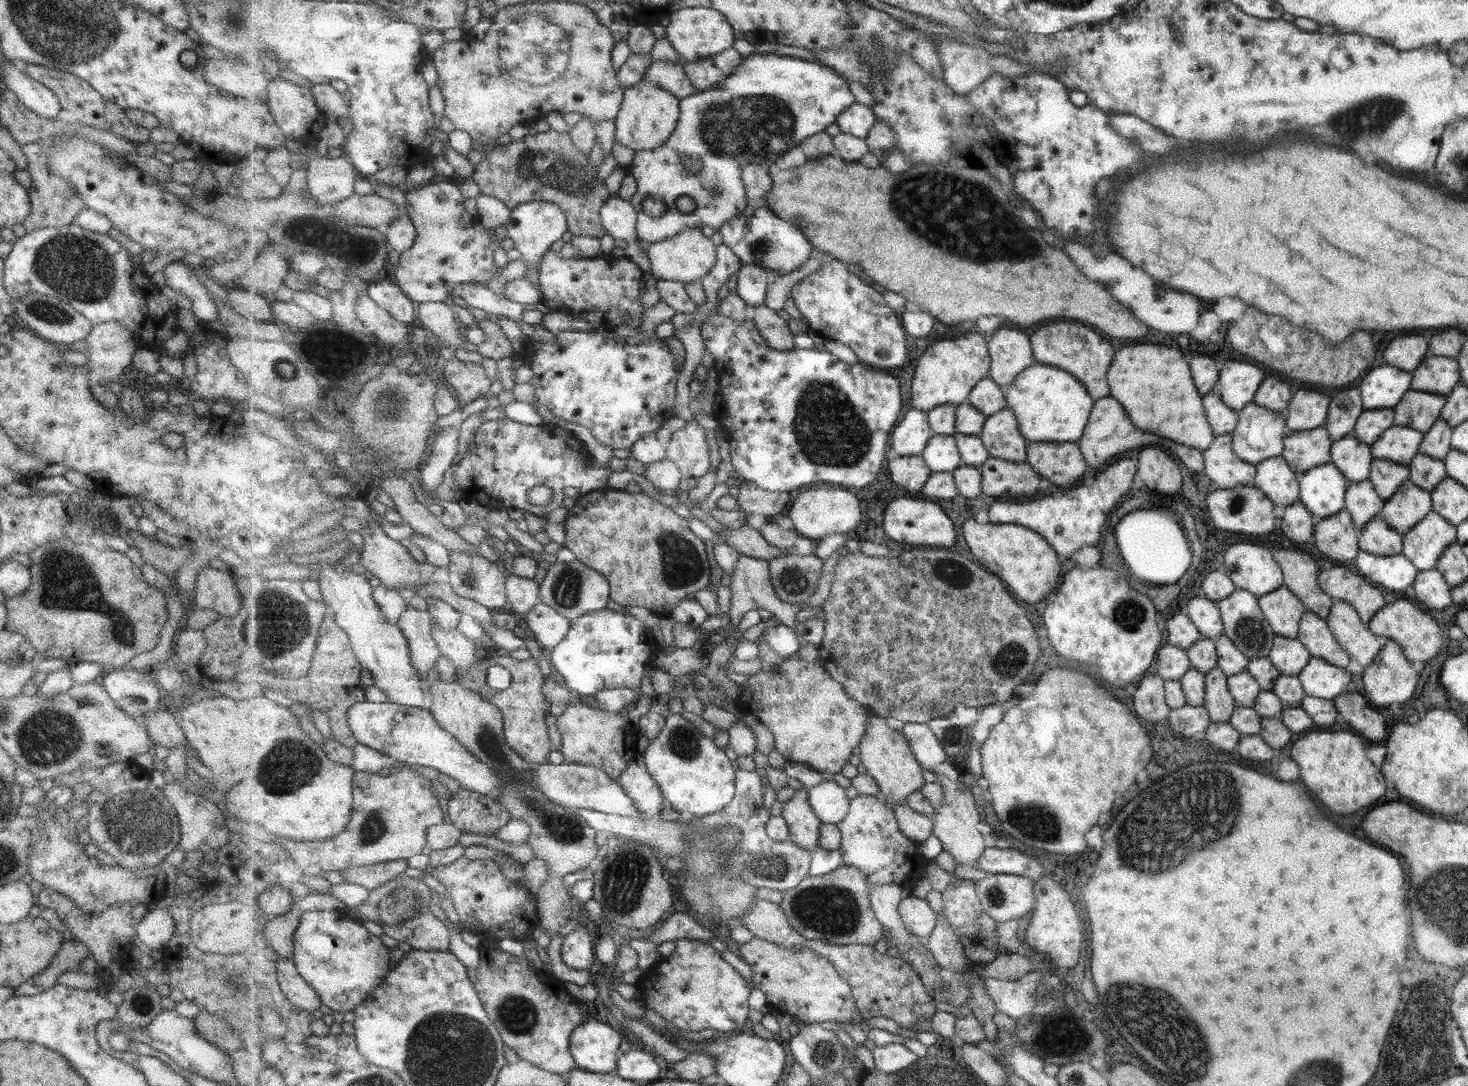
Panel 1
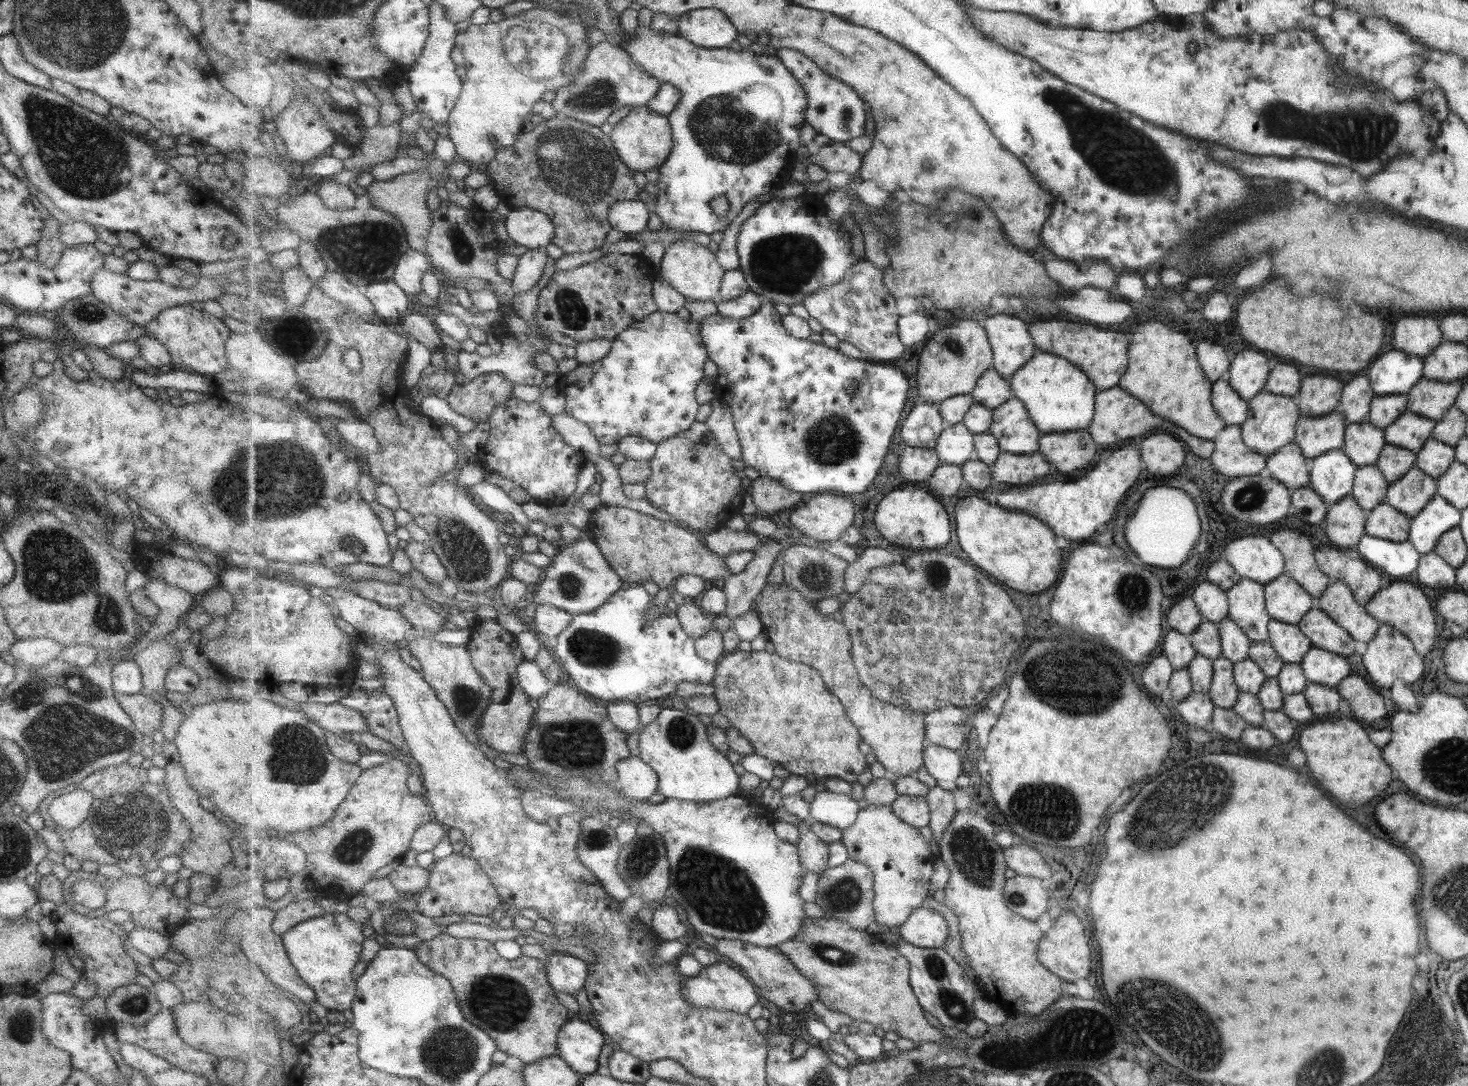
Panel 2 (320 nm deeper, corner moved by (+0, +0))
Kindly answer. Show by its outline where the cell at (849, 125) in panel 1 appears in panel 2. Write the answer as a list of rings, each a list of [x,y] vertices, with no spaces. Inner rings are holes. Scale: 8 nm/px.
[[[781,48],[779,58],[783,58],[787,68],[795,74],[795,78],[806,91],[808,107],[806,115],[811,126],[815,127],[818,134],[824,134],[831,142],[847,142],[865,134],[867,122],[868,102],[846,82],[836,79],[818,65],[805,53],[791,48]]]

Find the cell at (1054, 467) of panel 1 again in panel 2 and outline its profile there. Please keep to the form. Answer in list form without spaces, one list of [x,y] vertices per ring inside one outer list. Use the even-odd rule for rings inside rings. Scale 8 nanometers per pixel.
[[[1086,429],[1050,432],[1042,435],[1039,451],[1053,465],[1054,472],[1073,472],[1093,460],[1095,443]]]

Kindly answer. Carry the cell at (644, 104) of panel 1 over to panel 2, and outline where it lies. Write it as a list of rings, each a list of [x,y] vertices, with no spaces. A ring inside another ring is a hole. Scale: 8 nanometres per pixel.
[[[646,106],[633,108],[632,113],[622,120],[610,134],[623,162],[635,172],[658,169],[670,157],[674,149],[674,134],[670,119]]]

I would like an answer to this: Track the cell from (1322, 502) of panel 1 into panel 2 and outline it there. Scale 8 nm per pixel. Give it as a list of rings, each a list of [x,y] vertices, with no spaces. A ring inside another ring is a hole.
[[[1342,449],[1328,450],[1312,459],[1311,488],[1330,505],[1352,492],[1357,466]]]

